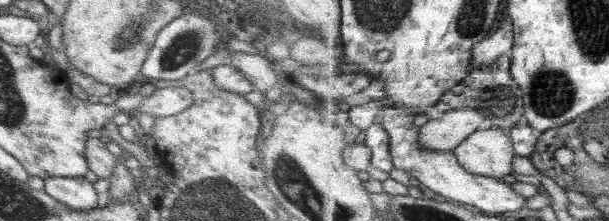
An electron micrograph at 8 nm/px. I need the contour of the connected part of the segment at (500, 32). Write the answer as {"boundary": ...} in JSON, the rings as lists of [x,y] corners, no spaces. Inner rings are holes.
{"boundary":[[[512,23],[504,24],[484,41],[477,42],[473,46],[474,60],[471,62],[469,70],[473,71],[477,68],[490,66],[503,54],[512,52],[515,43],[514,29]]]}

